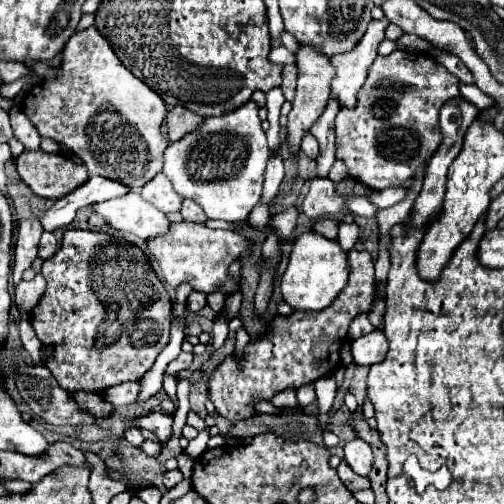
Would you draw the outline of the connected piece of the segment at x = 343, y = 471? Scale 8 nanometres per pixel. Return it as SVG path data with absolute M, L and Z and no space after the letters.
M341 461L341 465L337 467L337 473L339 473L339 479L345 483L345 487L347 487L351 493L371 487L371 485L369 485L369 479L359 477L357 473L353 473L345 461Z

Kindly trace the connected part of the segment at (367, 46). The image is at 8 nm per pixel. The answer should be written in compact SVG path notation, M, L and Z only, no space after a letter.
M383 17L381 21L371 21L365 37L355 45L349 53L339 53L331 59L337 75L331 83L331 93L339 99L341 107L355 107L357 105L357 93L367 77L367 67L377 57L377 47L385 39L385 29L389 25L389 19Z

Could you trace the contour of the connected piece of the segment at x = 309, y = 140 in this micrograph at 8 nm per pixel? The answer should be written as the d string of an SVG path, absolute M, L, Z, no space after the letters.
M305 133L303 141L301 141L301 151L303 151L311 161L317 161L317 149L319 149L317 139L315 139L311 133Z

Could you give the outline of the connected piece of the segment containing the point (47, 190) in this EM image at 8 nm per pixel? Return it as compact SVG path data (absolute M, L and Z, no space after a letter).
M43 149L23 151L15 159L15 165L23 183L27 183L33 193L47 199L61 199L69 195L69 191L77 189L77 185L89 177L87 169L71 157L45 153Z

